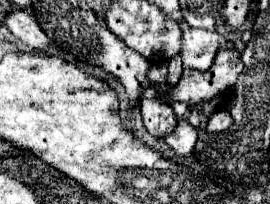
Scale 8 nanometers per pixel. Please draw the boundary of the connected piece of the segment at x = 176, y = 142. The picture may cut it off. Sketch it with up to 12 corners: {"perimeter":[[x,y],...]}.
{"perimeter":[[187,120],[165,140],[179,156],[191,154],[197,128]]}

